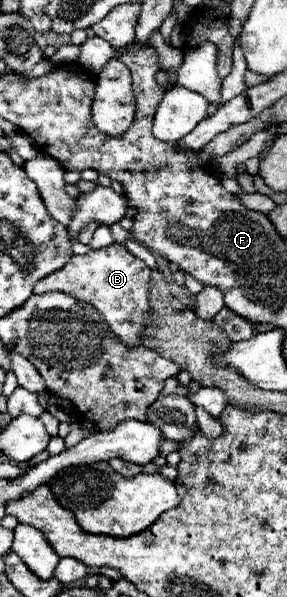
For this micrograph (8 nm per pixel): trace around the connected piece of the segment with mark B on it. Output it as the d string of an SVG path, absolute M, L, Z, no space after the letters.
M111 244L107 248L91 250L85 256L71 256L65 268L45 276L35 284L33 294L45 292L67 292L91 306L95 306L107 320L111 330L129 346L139 344L141 328L151 322L149 308L149 282L151 269L143 260L133 256L125 246Z

